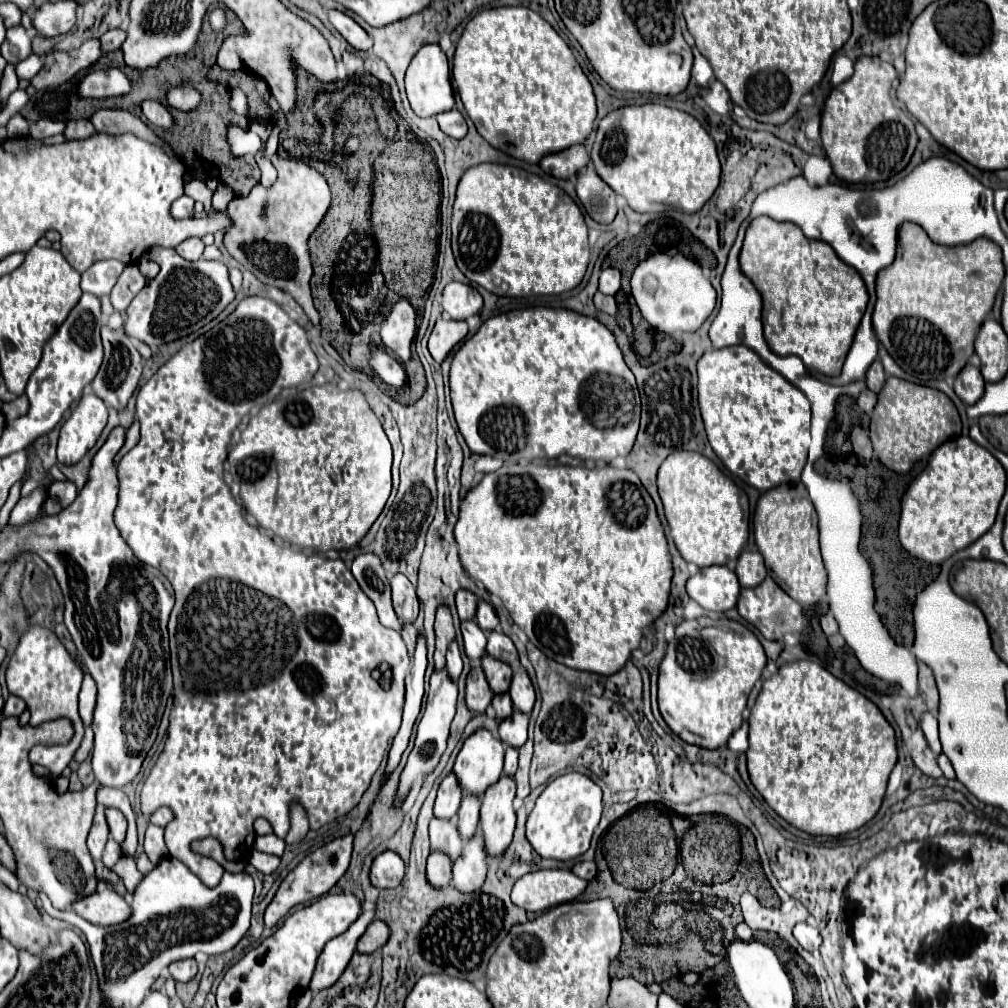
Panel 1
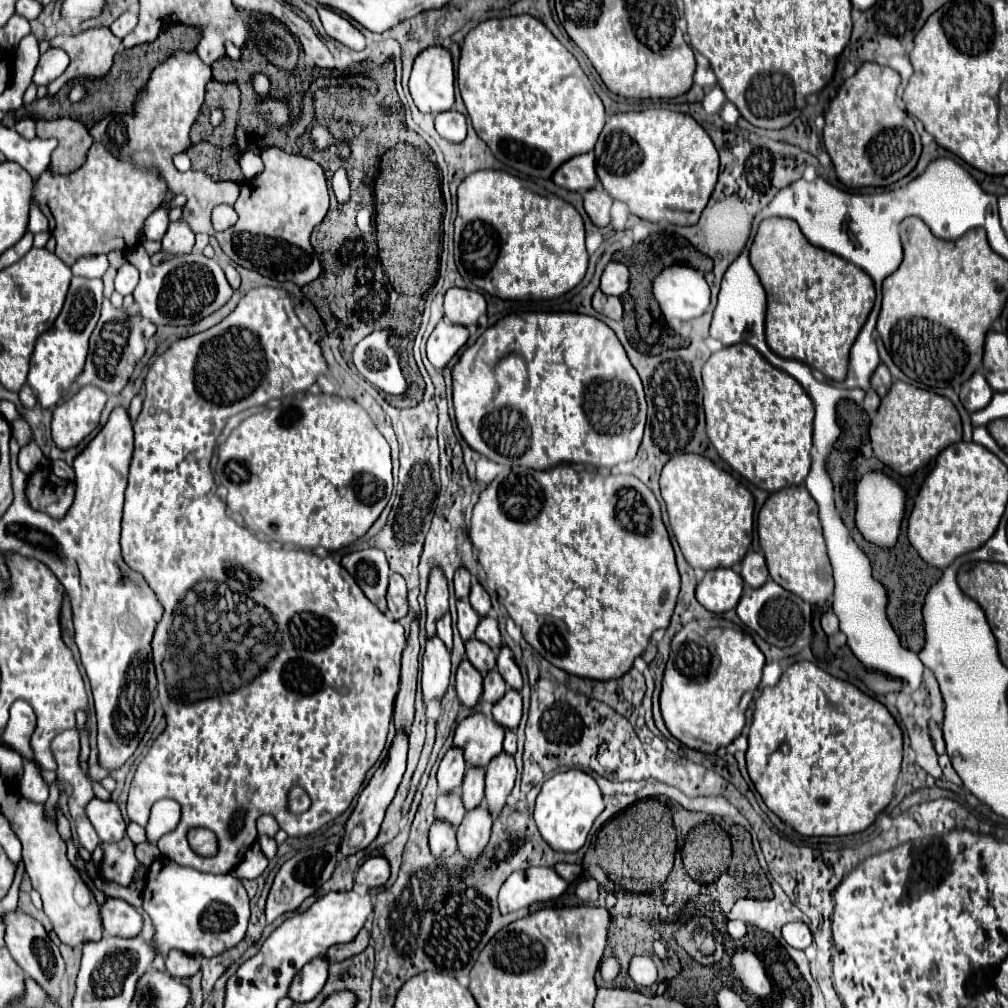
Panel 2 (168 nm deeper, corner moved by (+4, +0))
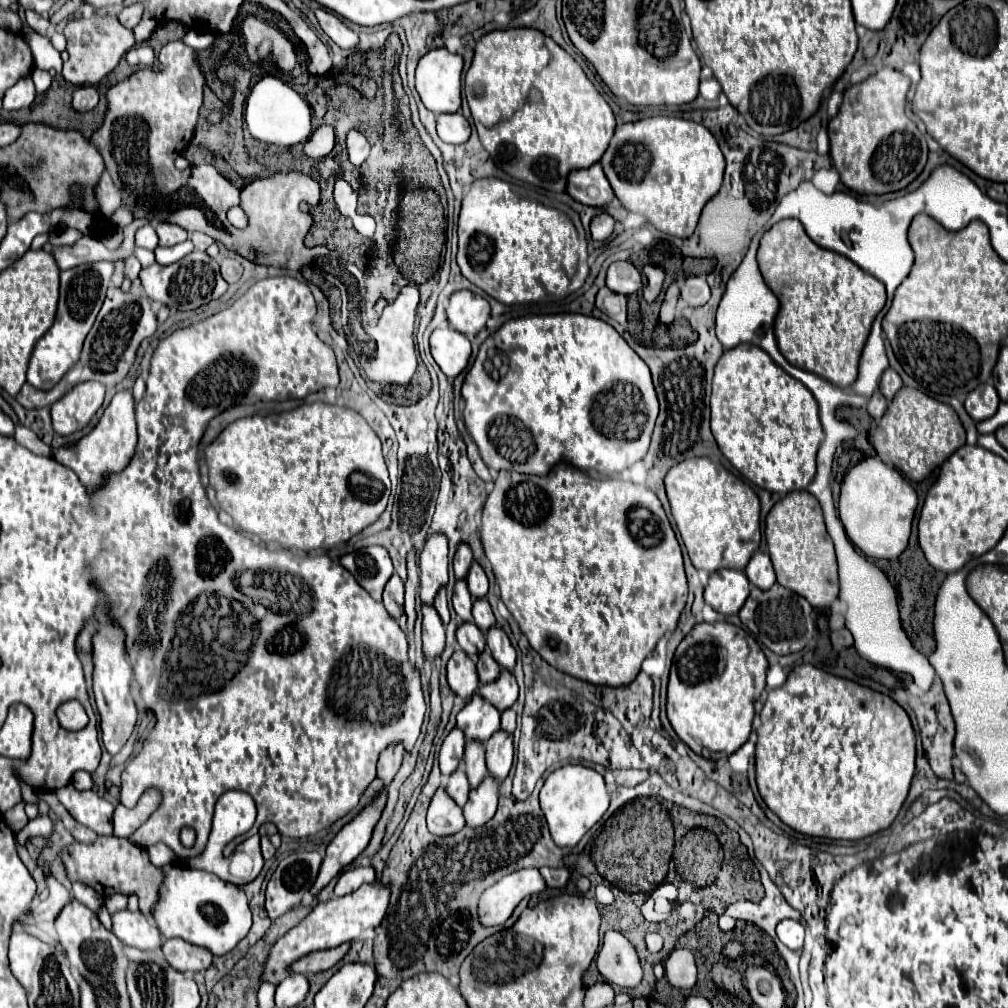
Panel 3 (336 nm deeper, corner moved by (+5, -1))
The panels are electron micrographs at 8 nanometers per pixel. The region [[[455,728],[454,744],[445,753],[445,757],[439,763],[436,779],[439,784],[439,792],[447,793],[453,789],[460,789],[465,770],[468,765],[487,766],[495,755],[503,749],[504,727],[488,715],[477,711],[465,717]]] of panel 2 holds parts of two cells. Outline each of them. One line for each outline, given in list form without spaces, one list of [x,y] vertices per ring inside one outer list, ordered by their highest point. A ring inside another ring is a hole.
[[[477,711],[465,717],[455,728],[454,744],[464,750],[464,761],[466,765],[487,766],[495,755],[503,749],[504,727],[493,719],[492,714],[488,715]]]
[[[453,744],[444,756],[439,763],[436,775],[440,793],[460,789],[468,767],[464,761],[464,750],[460,749],[460,746]]]

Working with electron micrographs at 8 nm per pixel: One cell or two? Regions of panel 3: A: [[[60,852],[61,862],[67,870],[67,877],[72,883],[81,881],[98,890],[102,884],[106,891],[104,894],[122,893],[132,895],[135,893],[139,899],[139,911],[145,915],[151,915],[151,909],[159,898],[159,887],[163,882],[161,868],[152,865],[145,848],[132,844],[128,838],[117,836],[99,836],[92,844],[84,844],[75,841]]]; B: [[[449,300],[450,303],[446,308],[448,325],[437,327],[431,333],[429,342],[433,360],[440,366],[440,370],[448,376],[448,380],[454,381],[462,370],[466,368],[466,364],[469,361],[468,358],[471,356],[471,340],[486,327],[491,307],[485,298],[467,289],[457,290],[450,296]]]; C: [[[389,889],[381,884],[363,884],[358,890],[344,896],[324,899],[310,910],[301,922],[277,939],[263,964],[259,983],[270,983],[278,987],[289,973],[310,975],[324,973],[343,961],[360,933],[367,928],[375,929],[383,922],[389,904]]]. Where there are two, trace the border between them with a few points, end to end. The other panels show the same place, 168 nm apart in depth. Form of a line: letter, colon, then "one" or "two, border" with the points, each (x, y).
A: one
B: two, border (446, 325), (464, 333), (471, 339)
C: two, border (350, 943), (344, 942), (328, 949), (319, 949), (305, 954), (290, 967), (291, 972)

